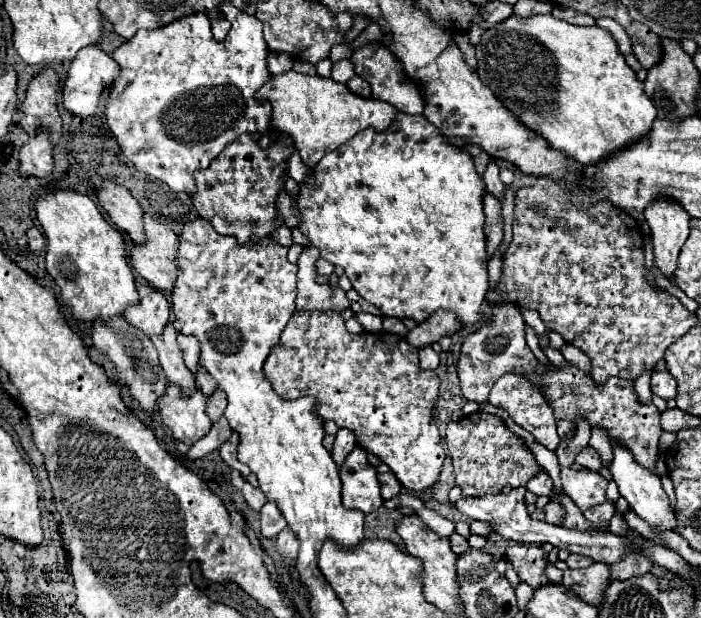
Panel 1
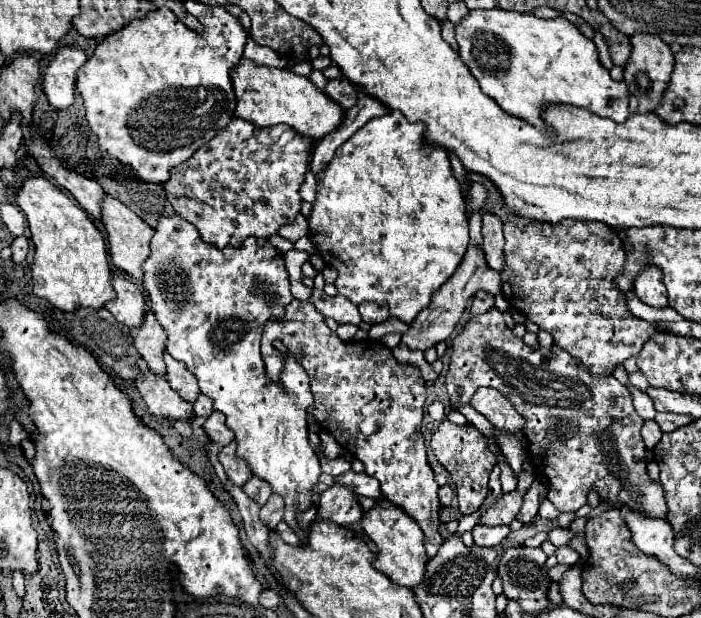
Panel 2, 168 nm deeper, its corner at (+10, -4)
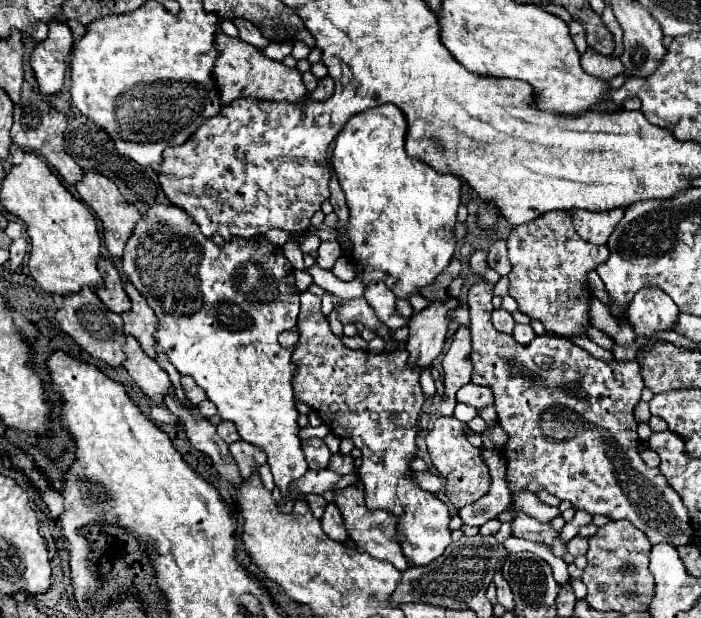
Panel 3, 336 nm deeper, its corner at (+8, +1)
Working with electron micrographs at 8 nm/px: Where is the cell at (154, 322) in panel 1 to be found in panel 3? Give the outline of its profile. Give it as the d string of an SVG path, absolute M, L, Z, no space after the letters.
M100 257L98 259L98 271L104 279L104 287L94 289L94 291L102 299L102 303L114 313L130 311L130 297L124 293L124 283L122 283L118 269L108 259Z

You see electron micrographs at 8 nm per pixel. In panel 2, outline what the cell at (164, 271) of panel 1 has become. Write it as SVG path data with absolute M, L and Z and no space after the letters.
M104 196L102 200L102 224L108 232L108 244L110 244L108 248L112 262L120 270L130 274L134 280L140 280L144 258L148 258L148 240L152 238L152 228L140 216L136 216L128 206L124 206L120 200L112 196Z

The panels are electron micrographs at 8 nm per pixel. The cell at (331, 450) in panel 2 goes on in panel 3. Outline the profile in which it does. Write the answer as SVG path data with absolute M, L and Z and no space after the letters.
M318 437L304 439L302 449L304 449L304 457L306 457L310 469L326 469L328 467L332 453L330 453L328 445L324 443L324 439L318 439Z

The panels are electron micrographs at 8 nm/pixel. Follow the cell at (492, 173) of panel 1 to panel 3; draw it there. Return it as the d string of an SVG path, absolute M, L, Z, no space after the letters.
M496 239L490 247L487 261L491 268L500 276L508 276L512 265L508 261L508 249L506 249L506 241L504 239Z

